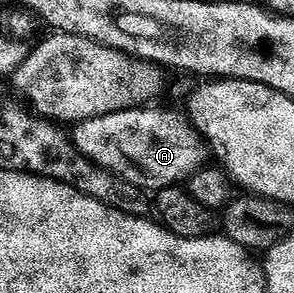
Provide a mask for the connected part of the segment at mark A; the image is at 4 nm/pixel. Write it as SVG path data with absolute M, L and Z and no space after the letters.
M153 106L122 109L80 120L72 130L74 144L86 158L148 192L185 183L207 163L207 141L187 113Z

